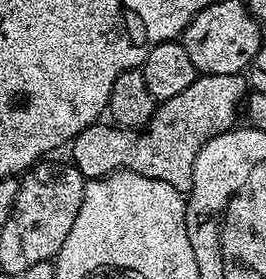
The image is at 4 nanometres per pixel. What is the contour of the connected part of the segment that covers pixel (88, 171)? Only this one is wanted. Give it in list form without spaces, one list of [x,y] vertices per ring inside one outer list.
[[[203,73],[192,83],[192,87],[161,102],[143,129],[119,129],[113,123],[95,123],[80,131],[80,135],[74,137],[68,149],[72,164],[87,179],[106,177],[119,171],[139,173],[160,179],[176,187],[176,191],[184,195],[189,194],[196,155],[202,150],[204,143],[235,128],[237,121],[234,120],[238,117],[238,109],[240,113],[243,108],[247,93],[248,81],[241,73]]]

